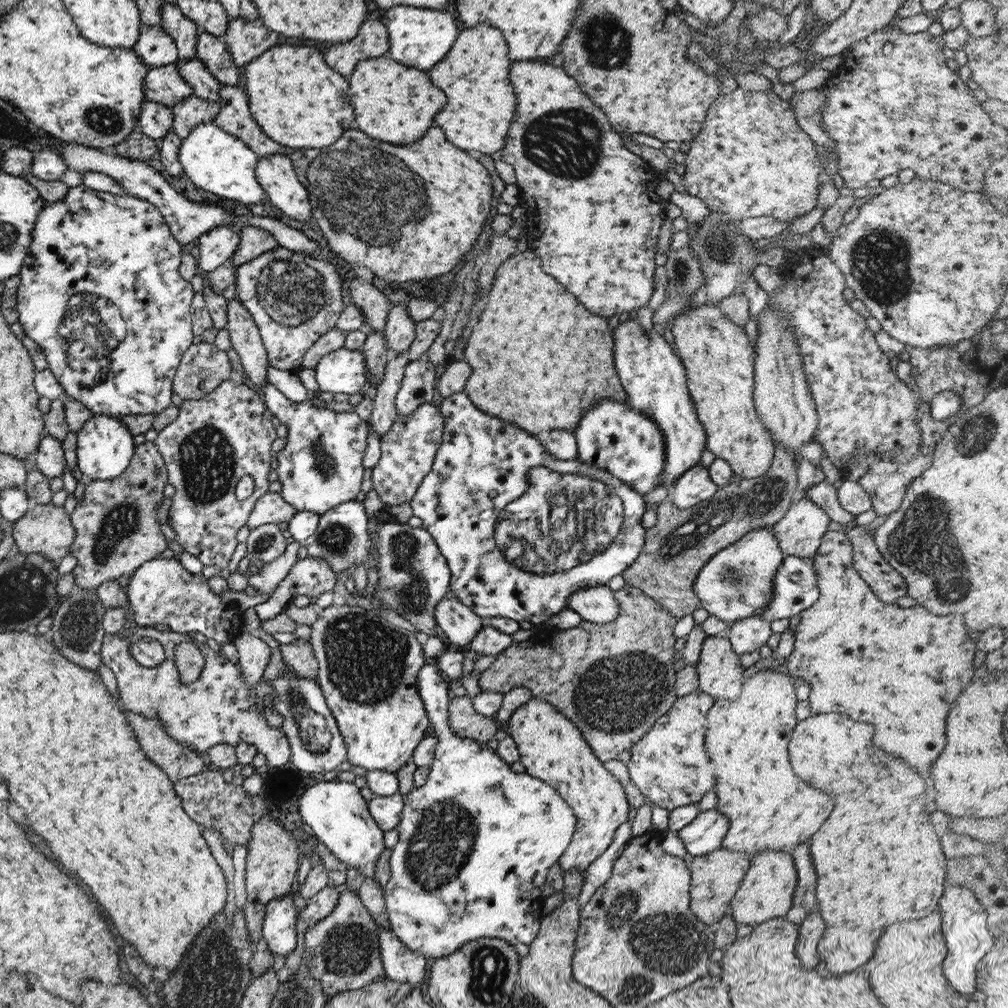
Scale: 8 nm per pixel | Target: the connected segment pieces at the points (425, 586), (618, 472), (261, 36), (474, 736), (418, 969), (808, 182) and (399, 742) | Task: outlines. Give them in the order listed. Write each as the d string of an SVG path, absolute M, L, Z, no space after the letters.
M392 520L385 524L378 524L376 528L376 540L371 540L371 547L377 551L377 581L373 586L373 598L367 599L385 610L392 610L399 617L408 621L414 628L414 633L433 636L436 622L434 620L434 608L437 602L448 594L449 568L445 559L439 554L439 549L431 535L421 527L409 527L405 523L397 523Z
M607 397L599 399L581 415L572 433L576 440L577 460L606 470L641 495L660 486L660 476L662 476L665 458L664 436L655 421L642 412L631 408L629 403L617 402L615 399Z
M234 18L227 23L220 39L229 51L236 67L245 66L263 50L273 46L277 40L277 34L265 30L259 20L257 18L246 21Z
M451 695L448 704L448 723L459 738L484 743L493 739L499 729L494 718L479 714L472 707L472 700L467 696Z
M389 927L378 929L378 951L385 977L395 982L421 984L426 958L409 950Z
M738 87L709 105L700 131L689 144L684 162L680 174L687 194L696 196L701 210L725 213L735 222L761 216L771 216L779 222L793 222L816 206L819 178L823 172L811 138L795 123L787 102L772 91L748 92Z
M329 605L310 625L308 643L318 666L315 681L347 747L346 761L369 771L383 769L395 774L409 762L413 749L424 737L423 730L429 726L416 688L417 673L425 658L415 634L389 624L367 608Z

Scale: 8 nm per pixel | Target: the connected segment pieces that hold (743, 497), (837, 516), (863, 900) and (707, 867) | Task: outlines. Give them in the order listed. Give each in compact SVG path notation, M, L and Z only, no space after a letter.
M775 445L771 464L758 477L732 479L719 487L711 498L690 508L677 508L667 496L655 508L655 524L645 530L642 549L637 559L622 572L623 581L657 601L676 620L691 615L700 608L692 587L703 564L750 530L771 526L783 518L791 502L798 498L796 487L794 454Z
M825 481L816 482L809 486L804 492L804 496L814 502L821 510L824 510L830 520L839 522L841 526L845 526L854 518L838 503L836 489Z
M825 713L810 715L803 720L797 721L791 731L787 750L791 768L794 770L797 778L803 778L805 782L809 782L811 786L827 792L833 798L833 812L829 814L829 818L823 822L823 826L809 838L809 854L813 860L813 868L817 874L817 886L815 886L815 896L817 896L817 904L819 904L819 912L821 918L825 922L825 930L823 936L817 944L817 954L819 958L825 960L825 966L829 972L841 974L841 972L849 972L861 964L865 964L869 958L873 956L875 950L875 942L879 938L879 934L883 932L883 928L887 928L889 924L895 924L899 920L913 920L923 918L930 912L937 909L937 901L943 892L944 879L946 878L946 858L941 851L939 842L941 838L935 834L937 830L933 830L933 826L929 824L929 816L923 810L925 806L925 784L919 778L919 774L907 766L905 762L901 762L897 756L881 750L877 750L875 746L869 746L869 740L873 736L873 725L866 722L857 722L851 720L847 715L837 713Z
M719 847L703 856L693 857L691 864L687 864L690 872L689 908L703 924L714 927L726 915L725 910L729 908L735 891L740 888L741 879L747 872L750 859L751 856L747 853Z

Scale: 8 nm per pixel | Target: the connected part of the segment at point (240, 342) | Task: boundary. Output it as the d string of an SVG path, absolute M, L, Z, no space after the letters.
M232 297L226 302L226 325L230 346L237 353L241 368L249 380L262 388L267 383L265 371L269 364L258 328L247 309Z

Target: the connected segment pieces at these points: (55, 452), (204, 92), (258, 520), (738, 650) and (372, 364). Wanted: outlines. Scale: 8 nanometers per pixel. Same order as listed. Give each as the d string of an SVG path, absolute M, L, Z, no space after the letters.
M43 435L36 446L35 466L47 480L55 476L62 476L65 459L63 459L61 441L51 435Z
M197 58L176 60L179 77L193 90L193 95L207 102L218 102L221 84L209 75L205 65Z
M265 491L255 502L248 514L246 524L252 528L279 522L288 521L295 513L296 508L285 502L280 492Z
M741 618L728 624L724 635L730 642L730 647L736 655L751 652L766 644L771 636L767 621L759 618Z
M382 332L369 333L364 343L360 346L359 352L363 354L365 368L373 376L375 384L383 376L386 363L391 358L391 350L386 345Z

